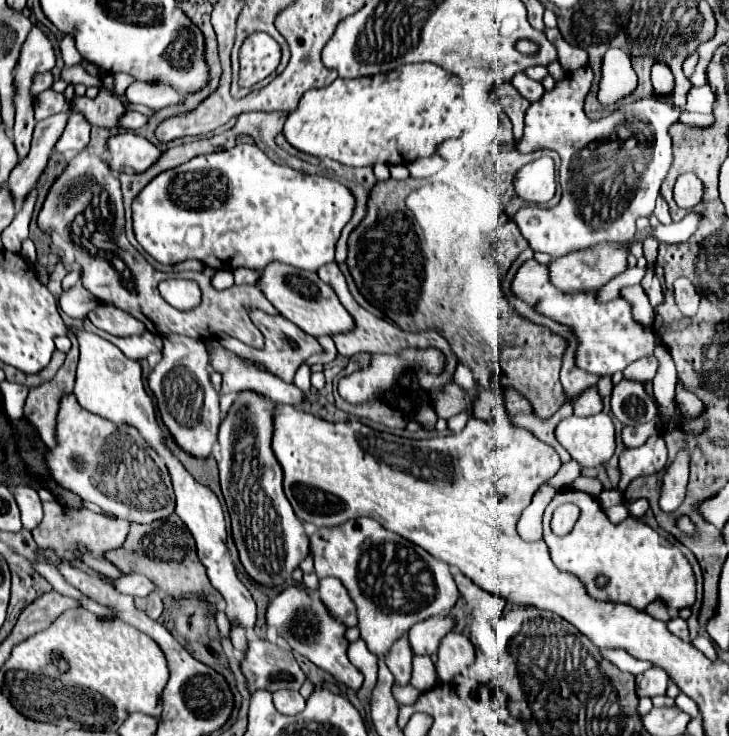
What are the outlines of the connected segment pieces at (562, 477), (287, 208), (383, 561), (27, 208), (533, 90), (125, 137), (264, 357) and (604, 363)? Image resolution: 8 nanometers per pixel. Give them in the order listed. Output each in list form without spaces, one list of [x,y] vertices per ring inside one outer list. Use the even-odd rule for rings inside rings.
[[[569,461],[569,463],[565,463],[565,465],[561,465],[561,469],[557,471],[557,475],[555,477],[551,477],[551,479],[547,479],[547,485],[551,485],[551,487],[555,487],[555,489],[561,489],[561,487],[567,487],[573,479],[577,479],[577,475],[579,475],[579,471],[581,471],[581,467],[575,463],[575,461]]]
[[[235,145],[219,153],[193,157],[177,169],[159,173],[133,201],[133,231],[139,245],[159,263],[175,265],[187,259],[199,259],[211,269],[247,267],[261,271],[271,261],[317,271],[333,263],[335,243],[343,225],[351,219],[355,199],[347,187],[323,175],[305,175],[287,165],[273,163],[255,145]]]
[[[369,517],[349,519],[345,525],[329,529],[315,529],[309,539],[317,577],[337,577],[345,585],[357,605],[361,639],[377,657],[387,657],[393,641],[405,637],[415,623],[447,615],[459,599],[449,565],[397,533],[383,529]]]
[[[33,189],[31,197],[27,199],[27,203],[21,207],[21,211],[15,215],[15,221],[9,225],[9,229],[3,231],[3,247],[19,253],[21,251],[21,243],[27,239],[29,235],[29,221],[31,221],[31,213],[33,213],[33,205],[35,205],[35,197],[37,191]]]
[[[517,73],[513,79],[511,79],[511,85],[527,99],[527,101],[537,101],[541,95],[543,95],[543,85],[525,77],[525,73]]]
[[[117,133],[109,137],[107,149],[107,165],[115,173],[143,173],[161,155],[153,143],[135,133]]]
[[[253,311],[253,313],[251,313],[251,319],[253,319],[255,327],[257,327],[257,329],[263,333],[263,337],[265,337],[265,347],[263,347],[263,349],[247,347],[247,345],[241,343],[239,339],[233,339],[233,337],[229,337],[229,335],[225,335],[225,333],[219,333],[219,335],[217,335],[217,341],[219,341],[225,349],[233,351],[237,357],[241,357],[241,359],[245,359],[245,361],[251,361],[251,363],[263,365],[269,373],[281,377],[283,381],[293,383],[293,373],[307,361],[307,357],[317,355],[317,353],[323,351],[315,337],[303,333],[297,325],[293,325],[293,323],[291,323],[289,319],[285,319],[283,315],[273,317],[273,315],[265,315],[263,311]]]
[[[529,259],[525,261],[513,281],[511,281],[511,293],[529,303],[541,317],[553,319],[557,323],[569,325],[577,337],[577,351],[575,351],[575,365],[587,373],[595,375],[613,375],[617,371],[623,371],[633,361],[653,355],[653,349],[657,347],[657,337],[649,327],[643,327],[631,319],[629,303],[619,297],[605,305],[597,303],[595,291],[575,291],[565,293],[555,289],[547,279],[547,265],[539,265],[537,261]]]

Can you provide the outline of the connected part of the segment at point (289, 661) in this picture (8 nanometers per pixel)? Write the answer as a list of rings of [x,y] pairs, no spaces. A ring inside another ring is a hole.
[[[257,637],[247,641],[247,651],[239,665],[251,695],[259,689],[271,693],[279,689],[299,689],[305,681],[305,675],[291,651]]]

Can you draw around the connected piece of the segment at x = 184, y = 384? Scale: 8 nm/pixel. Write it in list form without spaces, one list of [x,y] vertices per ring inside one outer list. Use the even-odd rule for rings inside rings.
[[[167,335],[163,337],[163,357],[147,379],[149,389],[157,401],[161,421],[173,435],[175,443],[195,459],[203,461],[213,455],[213,445],[221,425],[219,399],[209,381],[207,365],[209,353],[201,341],[187,339],[183,335]]]

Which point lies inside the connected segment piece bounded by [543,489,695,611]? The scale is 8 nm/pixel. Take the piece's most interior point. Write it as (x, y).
(642, 566)

